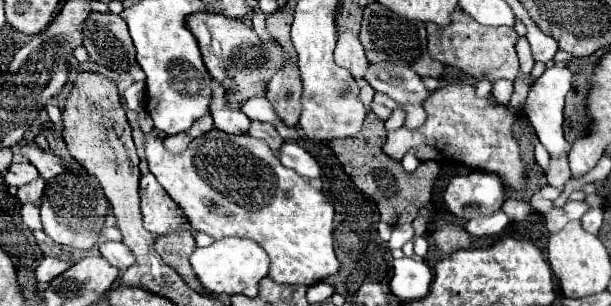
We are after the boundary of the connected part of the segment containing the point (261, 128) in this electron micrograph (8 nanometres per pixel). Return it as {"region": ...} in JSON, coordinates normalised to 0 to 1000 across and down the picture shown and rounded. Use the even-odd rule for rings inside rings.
{"region":[[[412,399],[412,418],[409,418],[406,438],[432,458],[452,510],[455,510],[455,497],[458,497],[458,477],[465,471],[465,458],[462,458],[458,438],[452,431],[452,418],[448,418],[445,405],[435,405],[435,399]]]}

